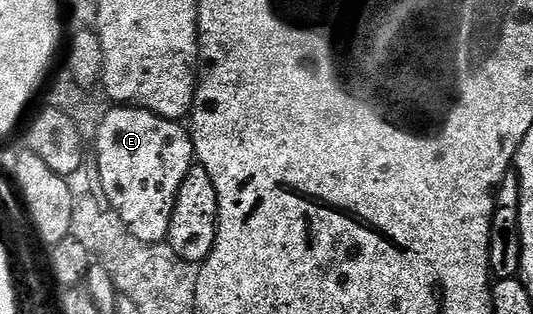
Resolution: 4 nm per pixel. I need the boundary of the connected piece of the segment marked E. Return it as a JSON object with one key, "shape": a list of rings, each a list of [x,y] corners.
{"shape":[[[115,105],[110,109],[112,111],[108,110],[100,121],[100,128],[93,142],[93,158],[101,171],[97,183],[101,188],[102,198],[106,206],[114,209],[117,217],[125,221],[129,233],[133,233],[137,241],[164,242],[169,233],[169,221],[173,217],[173,205],[181,189],[181,181],[185,181],[189,169],[197,163],[191,132],[182,122],[166,119],[143,107]]]}

